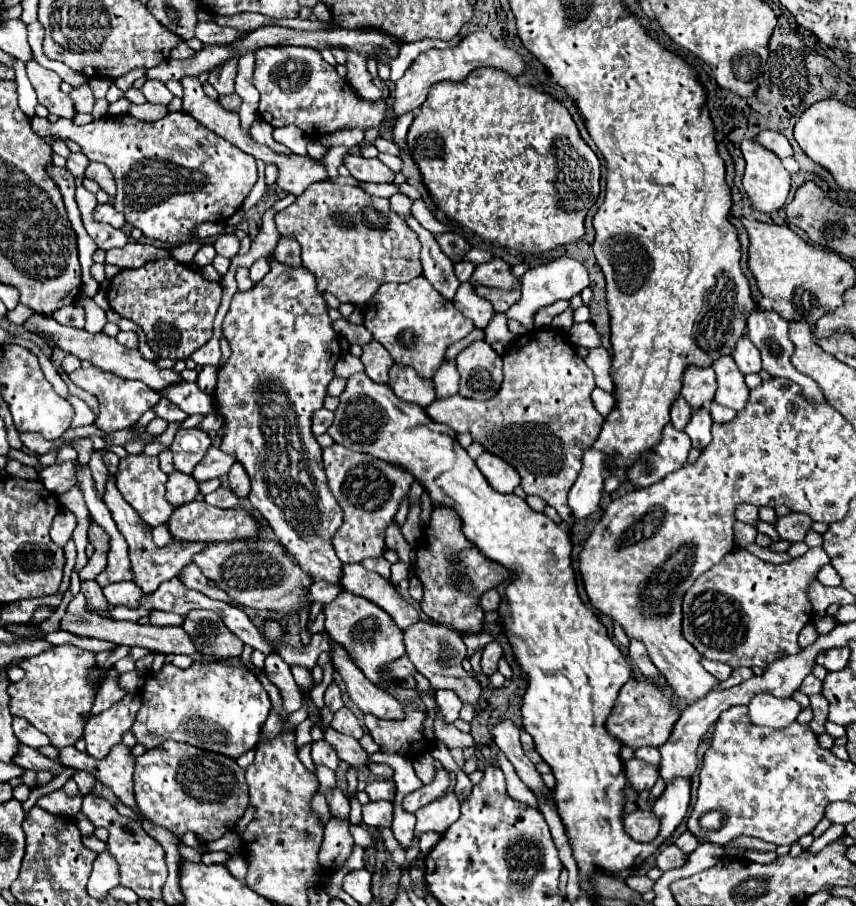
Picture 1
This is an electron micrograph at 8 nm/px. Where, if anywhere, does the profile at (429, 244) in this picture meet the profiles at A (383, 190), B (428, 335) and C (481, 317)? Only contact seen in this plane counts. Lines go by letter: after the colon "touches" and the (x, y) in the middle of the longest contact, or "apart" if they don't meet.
A: apart
B: touches (435, 289)
C: touches (456, 291)

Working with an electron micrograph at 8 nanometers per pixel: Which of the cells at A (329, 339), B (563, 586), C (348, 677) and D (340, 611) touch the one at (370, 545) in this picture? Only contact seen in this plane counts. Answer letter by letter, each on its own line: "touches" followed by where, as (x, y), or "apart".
A: touches (338, 505)
B: touches (378, 459)
C: apart
D: apart

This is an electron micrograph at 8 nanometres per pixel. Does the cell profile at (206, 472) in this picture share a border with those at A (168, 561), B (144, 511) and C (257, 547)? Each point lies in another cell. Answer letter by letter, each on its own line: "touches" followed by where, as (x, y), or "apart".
A: apart
B: apart
C: apart

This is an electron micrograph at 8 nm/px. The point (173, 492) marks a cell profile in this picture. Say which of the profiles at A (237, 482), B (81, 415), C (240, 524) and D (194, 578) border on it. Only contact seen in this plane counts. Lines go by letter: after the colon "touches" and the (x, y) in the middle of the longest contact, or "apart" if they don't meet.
A: apart
B: apart
C: touches (184, 503)
D: apart

